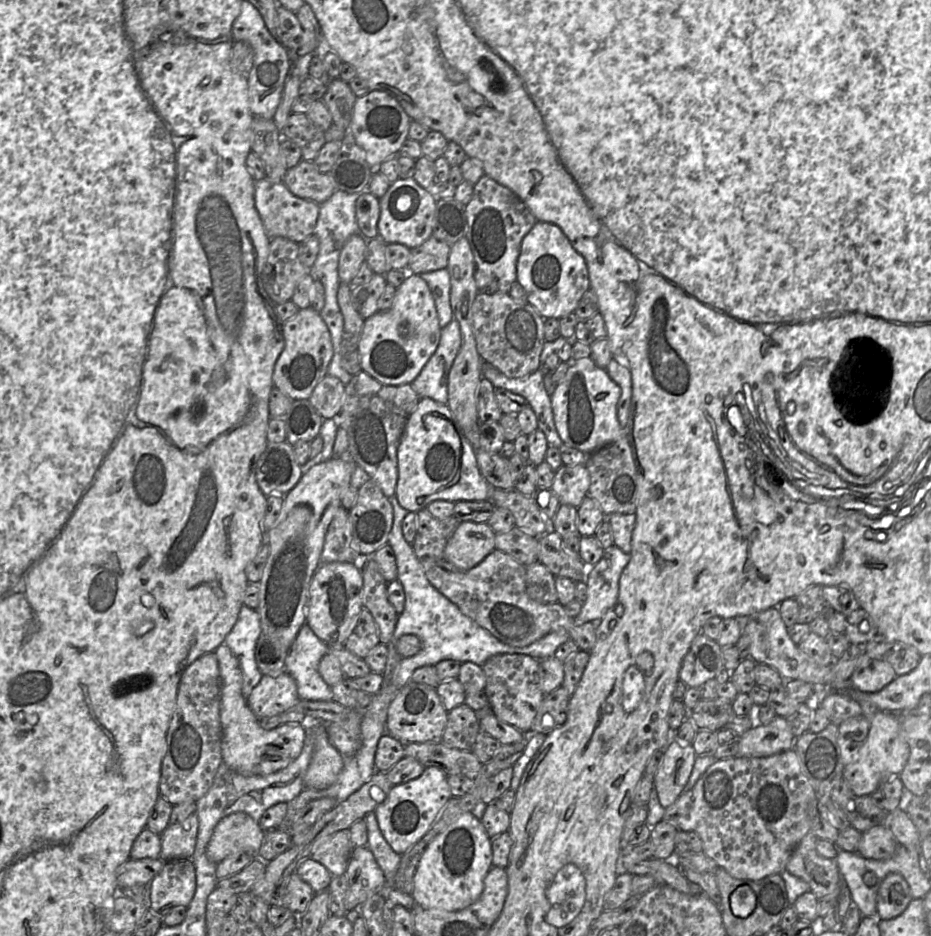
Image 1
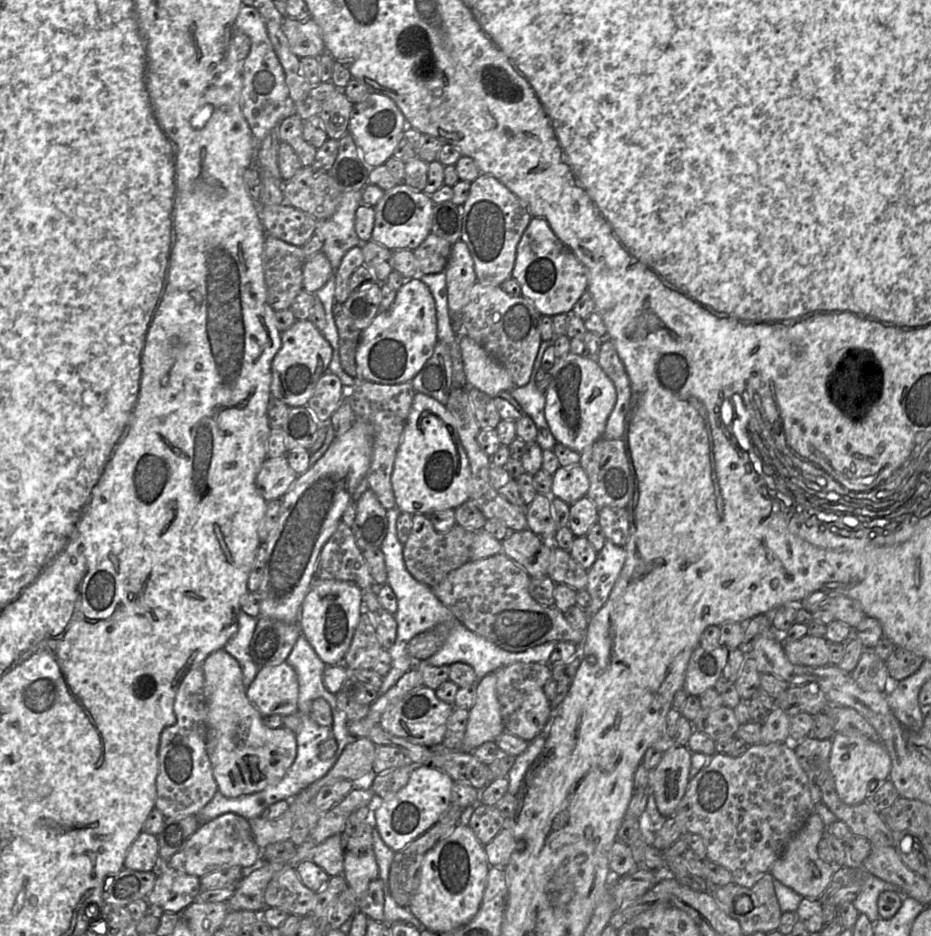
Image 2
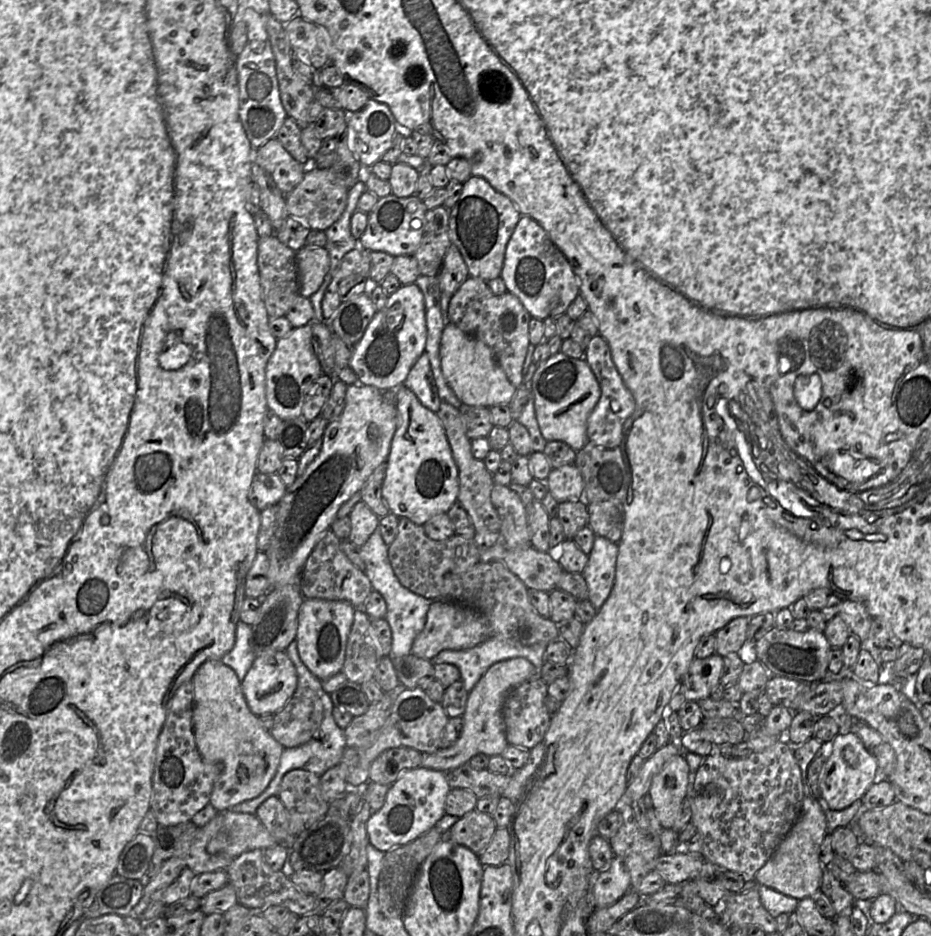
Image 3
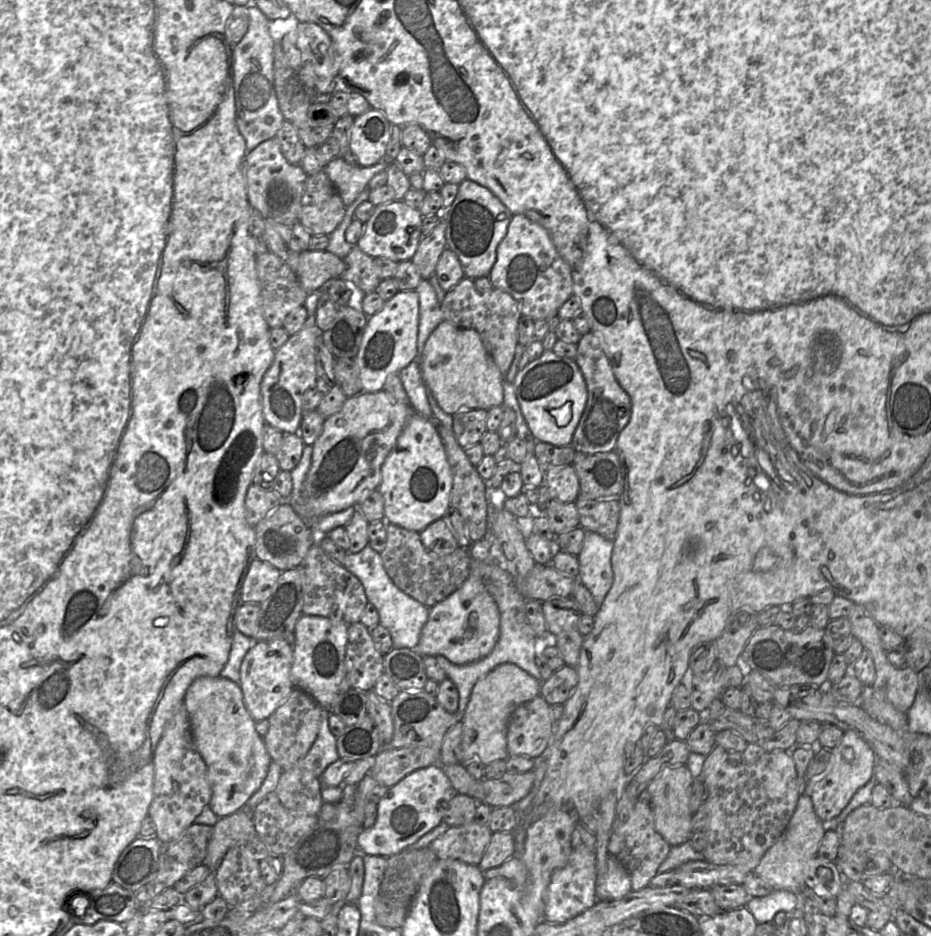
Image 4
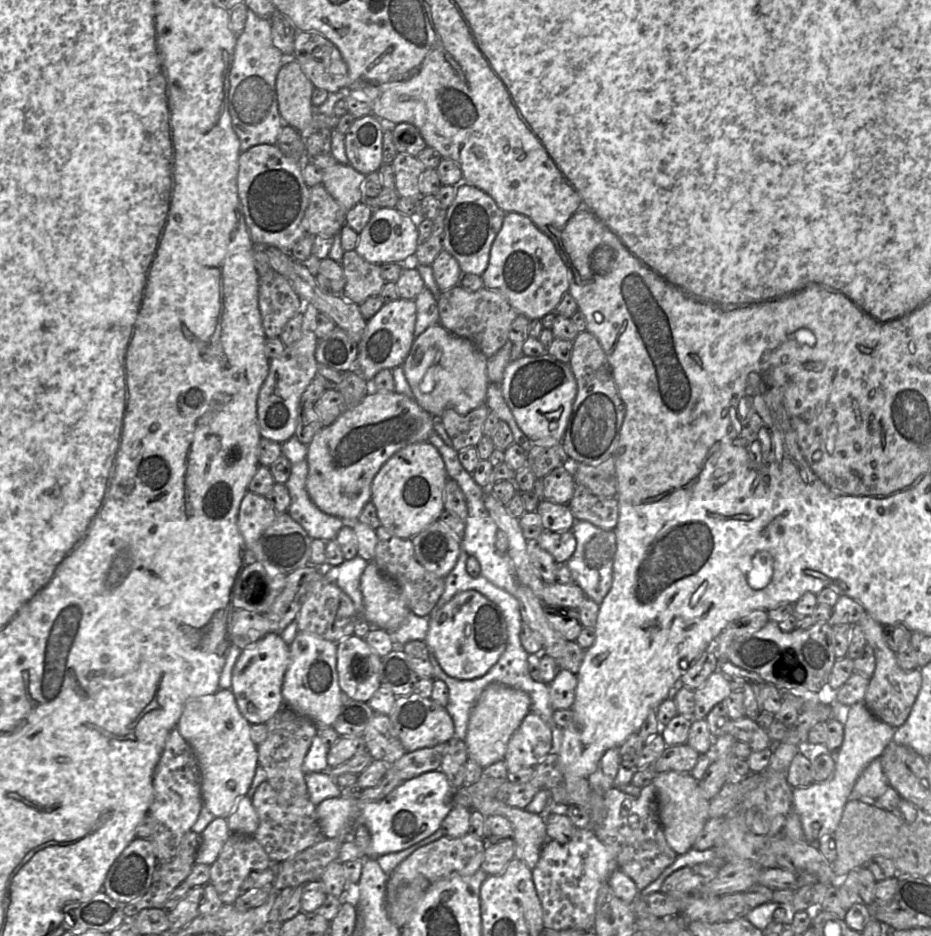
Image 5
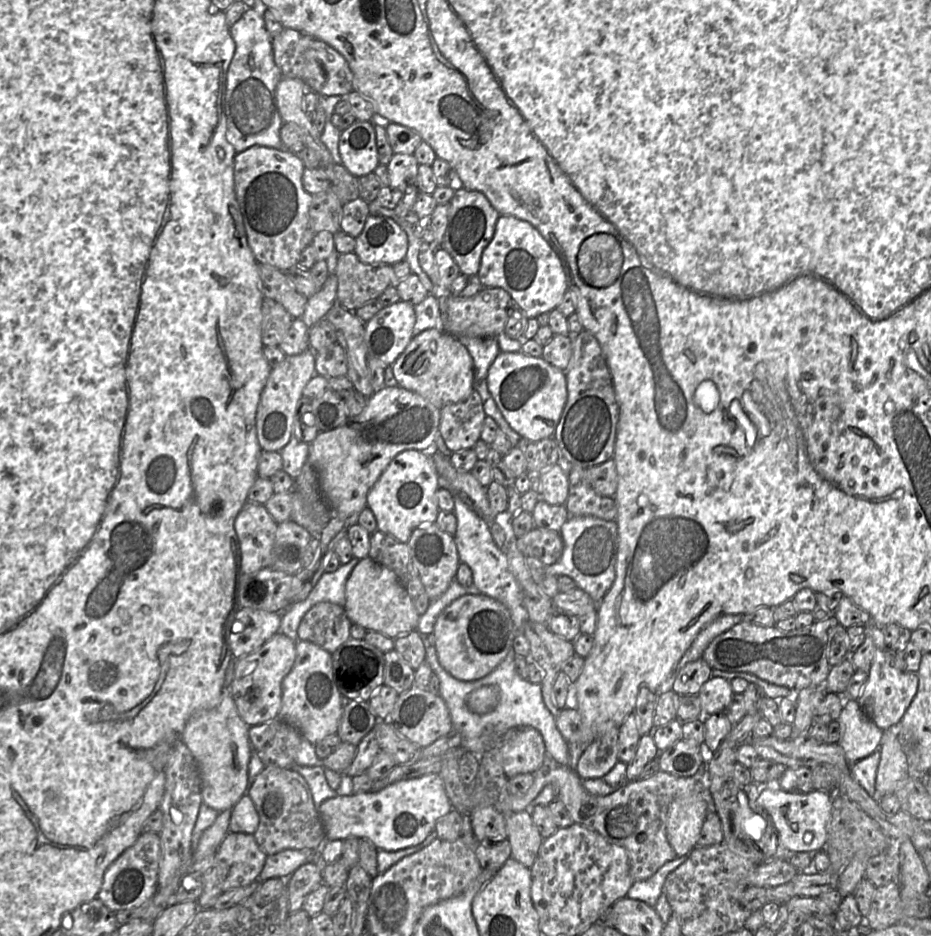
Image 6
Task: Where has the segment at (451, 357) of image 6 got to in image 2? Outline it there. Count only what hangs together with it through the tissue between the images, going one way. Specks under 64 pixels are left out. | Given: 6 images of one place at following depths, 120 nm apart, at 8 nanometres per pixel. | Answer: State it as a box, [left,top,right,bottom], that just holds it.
[459,337,515,397]

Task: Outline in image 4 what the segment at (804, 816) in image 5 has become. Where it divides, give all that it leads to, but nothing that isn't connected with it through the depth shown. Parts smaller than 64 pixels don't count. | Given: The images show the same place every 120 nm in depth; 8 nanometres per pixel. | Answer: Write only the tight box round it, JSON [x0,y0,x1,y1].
[803,729,877,824]

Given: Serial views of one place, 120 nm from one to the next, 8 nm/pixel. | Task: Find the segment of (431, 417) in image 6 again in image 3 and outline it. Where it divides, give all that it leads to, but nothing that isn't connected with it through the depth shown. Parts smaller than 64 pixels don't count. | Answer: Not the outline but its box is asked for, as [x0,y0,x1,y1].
[265,383,397,589]

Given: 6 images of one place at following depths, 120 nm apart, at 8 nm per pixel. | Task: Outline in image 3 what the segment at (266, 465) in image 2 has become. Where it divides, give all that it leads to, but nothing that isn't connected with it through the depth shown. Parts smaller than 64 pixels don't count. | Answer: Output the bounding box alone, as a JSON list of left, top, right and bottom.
[249,473,287,512]

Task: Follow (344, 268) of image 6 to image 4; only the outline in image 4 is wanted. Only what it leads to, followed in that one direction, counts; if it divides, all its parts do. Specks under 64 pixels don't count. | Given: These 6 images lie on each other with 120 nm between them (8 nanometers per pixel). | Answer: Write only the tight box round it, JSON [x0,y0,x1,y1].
[340,246,381,295]

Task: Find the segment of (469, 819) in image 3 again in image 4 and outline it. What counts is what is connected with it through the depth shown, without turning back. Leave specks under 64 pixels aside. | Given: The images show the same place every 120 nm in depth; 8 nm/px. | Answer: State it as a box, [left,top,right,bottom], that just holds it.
[429,821,492,865]

